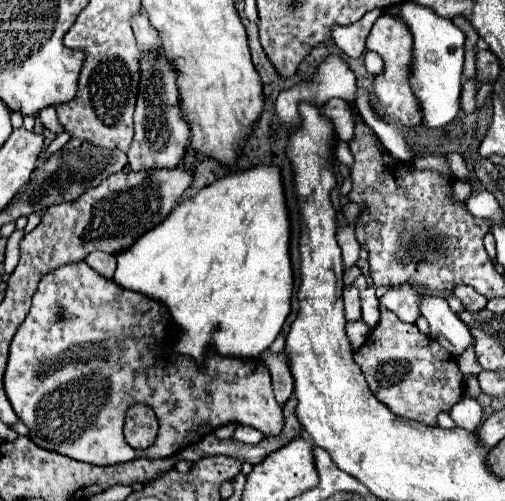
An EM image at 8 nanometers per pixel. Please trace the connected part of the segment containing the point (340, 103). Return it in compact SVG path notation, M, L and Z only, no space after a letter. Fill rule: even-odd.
M333 98L321 108L321 112L325 118L331 120L335 136L343 142L349 142L353 136L353 116L351 116L349 104L341 98Z

